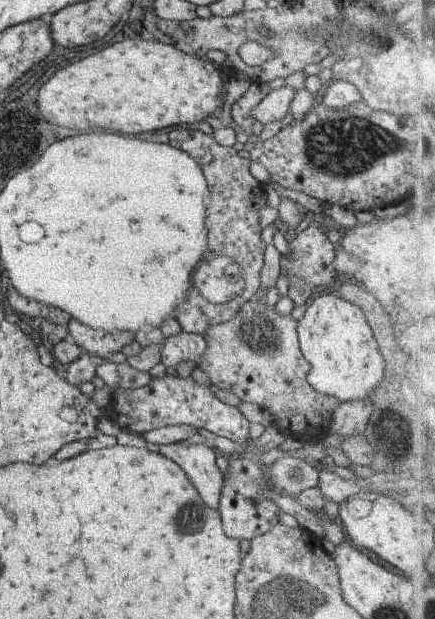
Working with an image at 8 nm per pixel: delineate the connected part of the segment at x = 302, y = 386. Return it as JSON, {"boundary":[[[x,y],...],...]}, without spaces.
{"boundary":[[[254,295],[232,316],[231,320],[213,324],[201,336],[206,343],[200,355],[197,368],[206,376],[211,385],[225,389],[237,396],[243,403],[257,403],[257,407],[272,417],[279,437],[289,437],[309,442],[323,439],[327,433],[323,420],[333,413],[336,400],[326,394],[318,394],[307,382],[309,363],[305,361],[298,349],[296,321],[290,315],[283,316],[274,312],[273,306],[264,305]]]}

